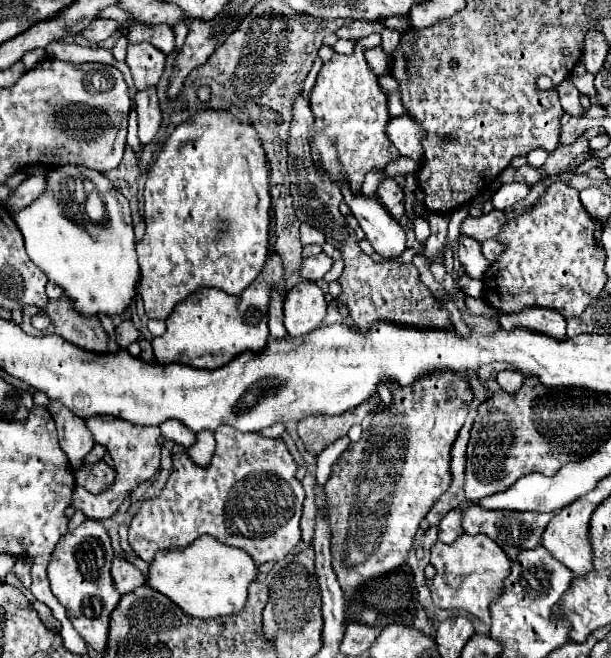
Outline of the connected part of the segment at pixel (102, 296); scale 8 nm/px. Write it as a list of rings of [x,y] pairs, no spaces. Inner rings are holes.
[[[55,167],[47,169],[47,175],[49,191],[45,191],[41,199],[35,199],[31,205],[13,213],[17,227],[25,235],[25,249],[31,261],[45,271],[51,283],[63,289],[77,313],[85,317],[123,315],[137,297],[141,277],[129,201],[105,175],[89,167]],[[85,179],[97,185],[99,197],[105,203],[105,219],[101,223],[93,223],[85,213]]]

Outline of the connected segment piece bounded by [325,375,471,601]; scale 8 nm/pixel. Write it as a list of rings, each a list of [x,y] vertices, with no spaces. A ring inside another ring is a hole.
[[[431,375],[429,379],[421,379],[421,383],[413,383],[413,387],[409,387],[411,393],[393,393],[393,405],[383,409],[379,417],[371,421],[371,427],[363,431],[357,443],[349,445],[347,453],[341,453],[337,467],[331,469],[325,485],[333,531],[331,565],[347,601],[355,599],[355,593],[363,583],[377,579],[407,561],[421,519],[449,487],[449,449],[465,421],[467,403],[471,401],[471,391],[459,391],[461,377],[463,375]]]

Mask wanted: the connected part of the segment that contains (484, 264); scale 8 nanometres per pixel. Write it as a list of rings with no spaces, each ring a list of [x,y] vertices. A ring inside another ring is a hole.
[[[461,237],[459,239],[459,261],[465,269],[465,273],[471,277],[471,279],[481,279],[483,273],[489,269],[489,261],[485,259],[485,255],[481,253],[481,243],[477,243],[475,239],[471,237]]]

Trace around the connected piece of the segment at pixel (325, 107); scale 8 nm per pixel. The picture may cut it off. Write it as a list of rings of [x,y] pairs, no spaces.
[[[369,37],[357,41],[351,55],[335,53],[329,63],[323,63],[309,101],[315,115],[315,129],[311,131],[313,159],[321,163],[321,167],[331,175],[335,183],[349,179],[353,191],[359,191],[363,177],[371,169],[385,167],[399,155],[397,147],[385,133],[391,121],[387,95],[379,85],[379,77],[365,61],[367,47]]]

